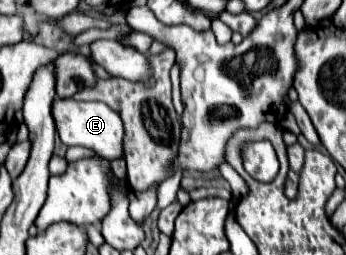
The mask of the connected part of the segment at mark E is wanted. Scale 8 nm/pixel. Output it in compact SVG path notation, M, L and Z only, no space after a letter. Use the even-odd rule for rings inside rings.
M56 98L52 104L52 116L56 122L56 130L60 140L66 146L82 146L94 150L98 156L108 160L118 160L124 154L122 140L124 140L124 124L120 120L120 114L112 108L108 108L104 102L76 102L72 98L60 100Z

